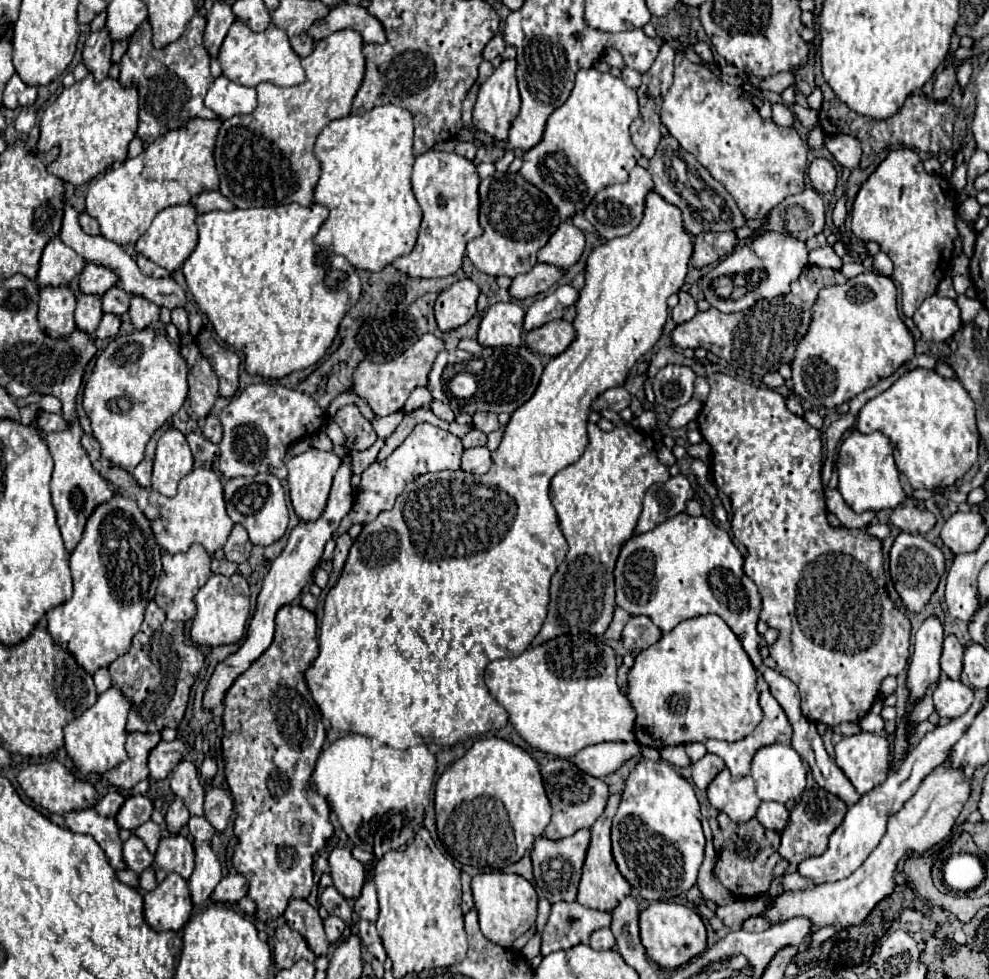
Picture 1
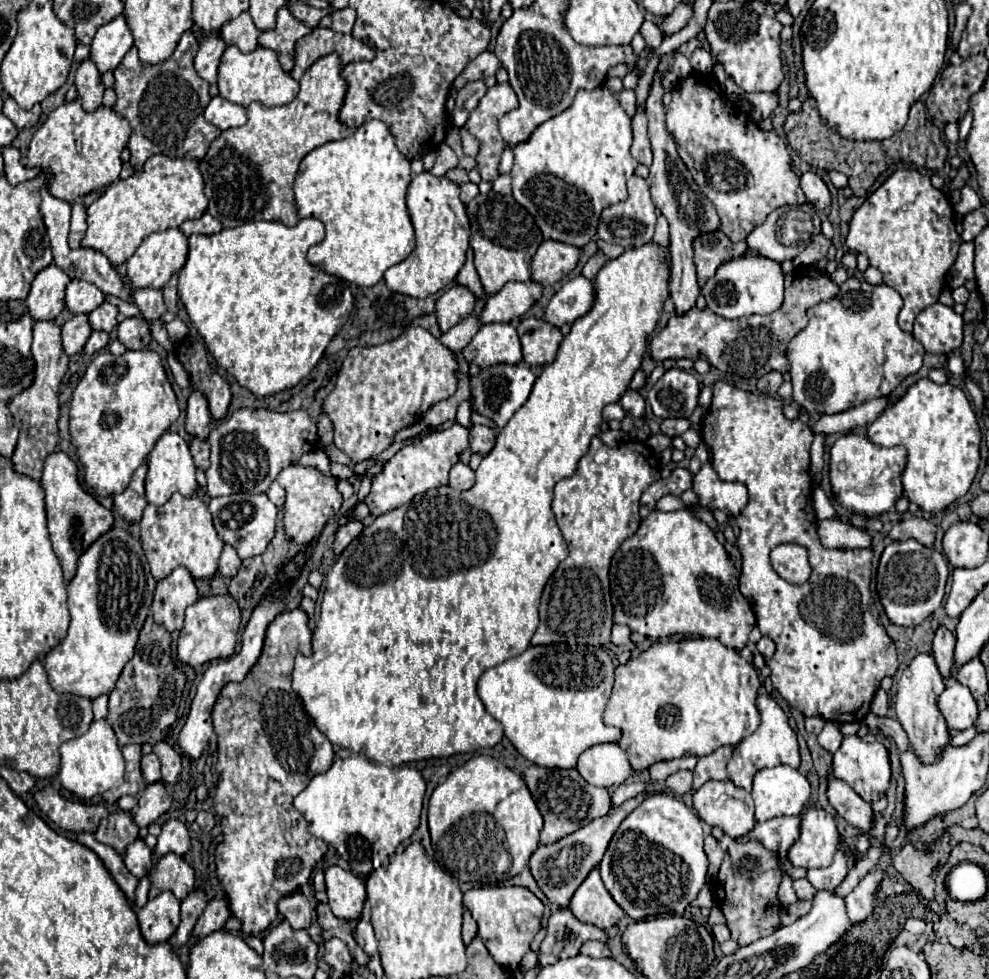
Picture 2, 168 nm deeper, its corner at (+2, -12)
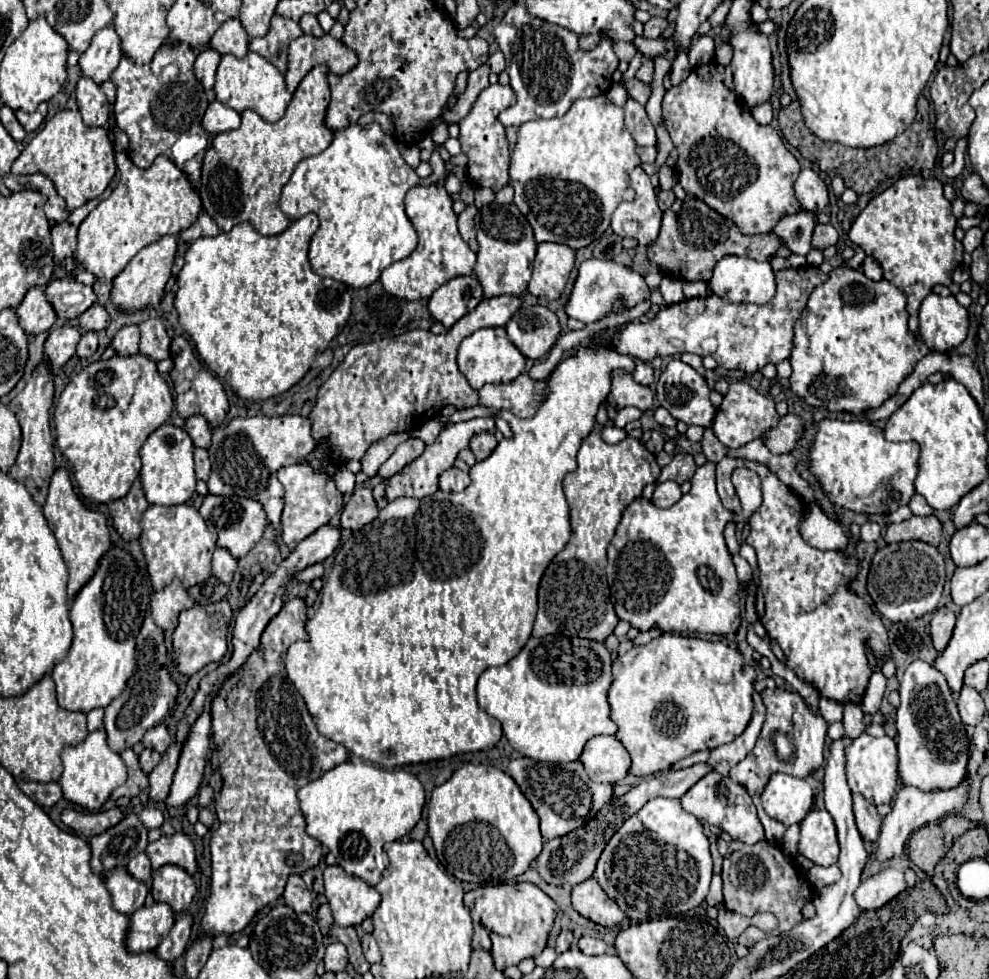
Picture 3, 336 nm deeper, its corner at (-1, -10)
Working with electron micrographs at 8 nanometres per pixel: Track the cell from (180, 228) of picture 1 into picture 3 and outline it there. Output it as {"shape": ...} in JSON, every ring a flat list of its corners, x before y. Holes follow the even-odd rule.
{"shape":[[164,236,164,238,148,244,146,248,142,248,114,280,112,300,116,302,116,306,120,306,124,310,136,310,136,308,160,304,164,286,170,280,170,270,172,270,176,252,178,252,178,238,176,236]]}

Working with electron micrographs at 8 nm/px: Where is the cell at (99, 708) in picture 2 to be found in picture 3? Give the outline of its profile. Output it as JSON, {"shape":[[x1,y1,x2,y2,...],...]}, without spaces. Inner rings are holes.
{"shape":[[94,708,88,712,88,730,98,730,102,728,102,718,104,718,104,708]]}

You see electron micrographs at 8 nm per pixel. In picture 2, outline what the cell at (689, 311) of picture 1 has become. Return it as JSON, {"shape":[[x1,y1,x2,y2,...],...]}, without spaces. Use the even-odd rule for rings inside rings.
{"shape":[[671,52,671,54,663,54,659,64,657,64,657,72,653,76,653,86,649,88,649,96,647,96,647,120,649,120,649,138,651,138,651,148,653,148,653,164,649,168,649,178,647,184,651,186,651,198,655,202,655,206,661,210,661,214,669,220,669,228,671,228,671,282,669,282,669,294,675,302,677,314,687,312,689,308,695,306,695,300,701,292,699,284,697,284,697,276,695,276,695,268,693,268,693,240,701,234,701,232,713,232,719,230,719,216,717,210,713,208,713,204,709,204,709,200,701,194,701,190,697,188,697,184,693,182,693,176,687,172,683,160,677,154,677,146,671,138,671,134,665,128,665,106,663,106,663,94,665,88,661,86,661,74,673,70,679,76,689,76,691,74,691,64,687,60,687,56,683,56,681,52]]}

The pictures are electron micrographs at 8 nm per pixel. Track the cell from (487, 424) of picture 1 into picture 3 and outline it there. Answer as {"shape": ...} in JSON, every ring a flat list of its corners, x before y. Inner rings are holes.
{"shape":[[480,432,480,434,476,434,472,440,470,440,470,450,474,452,474,456,476,456,476,460,484,460,484,458,488,458,490,454,492,454,492,450,496,448,496,438,494,438,494,434,490,434,490,432]]}

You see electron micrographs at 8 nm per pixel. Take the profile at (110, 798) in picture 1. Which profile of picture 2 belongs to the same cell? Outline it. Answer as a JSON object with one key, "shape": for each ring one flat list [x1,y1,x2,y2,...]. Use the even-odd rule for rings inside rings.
{"shape":[[117,810,117,812,111,812,99,824,99,828,95,832,95,838,101,844,111,846,115,852,125,854,127,846,133,844,135,840,139,840,139,828,137,828,131,814,127,814,123,810]]}

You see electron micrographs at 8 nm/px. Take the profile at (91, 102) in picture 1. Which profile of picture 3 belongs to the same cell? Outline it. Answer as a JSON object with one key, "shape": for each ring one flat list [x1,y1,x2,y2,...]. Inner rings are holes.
{"shape":[[60,110,22,150,22,154,12,164,12,172,44,172,54,182,58,194,66,200,68,210,74,210,102,194,116,174,116,156,108,128,84,126,78,110]]}

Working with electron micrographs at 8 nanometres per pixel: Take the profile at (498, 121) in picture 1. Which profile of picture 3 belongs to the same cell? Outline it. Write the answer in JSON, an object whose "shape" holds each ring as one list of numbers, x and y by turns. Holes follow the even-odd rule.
{"shape":[[492,84,480,92,470,114,464,120,460,120,460,144,462,144,462,152,468,154,468,178,476,186,488,186,492,190,500,190,510,180,508,178,510,150,498,114,508,106,512,106,514,102,516,102,516,94,510,86]]}

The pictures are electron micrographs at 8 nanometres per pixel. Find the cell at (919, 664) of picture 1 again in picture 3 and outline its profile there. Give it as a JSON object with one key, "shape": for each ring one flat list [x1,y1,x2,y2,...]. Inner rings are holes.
{"shape":[[912,662,900,680,898,728,898,772,902,784,920,790,946,790,962,782,968,764,968,738,958,716,946,678,928,662]]}

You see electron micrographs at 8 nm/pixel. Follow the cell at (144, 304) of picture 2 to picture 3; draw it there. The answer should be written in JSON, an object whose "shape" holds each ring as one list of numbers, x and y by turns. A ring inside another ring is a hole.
{"shape":[[148,318,146,322,140,324,140,354,150,356,152,360,160,362,170,358,170,336,166,334,164,318]]}

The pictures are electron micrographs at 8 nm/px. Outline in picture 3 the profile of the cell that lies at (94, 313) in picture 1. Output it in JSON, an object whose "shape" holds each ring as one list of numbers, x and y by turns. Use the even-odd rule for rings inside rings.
{"shape":[[72,324,52,330,44,344,44,354,50,360,50,364,54,368,64,366,76,354,76,346,78,346,80,338,82,338,80,328,72,326]]}

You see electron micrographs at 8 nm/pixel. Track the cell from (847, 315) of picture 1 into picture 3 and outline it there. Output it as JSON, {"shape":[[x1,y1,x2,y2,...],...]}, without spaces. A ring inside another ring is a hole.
{"shape":[[834,268,830,278,816,286,808,298,808,306,802,310,794,324,792,340,792,376,790,388,802,400,814,408,826,408,830,412,850,412,854,416,868,408,880,406,892,398,900,382,912,374,914,366,928,354,928,346,916,340,908,330,906,294,886,280,870,280,862,270]]}

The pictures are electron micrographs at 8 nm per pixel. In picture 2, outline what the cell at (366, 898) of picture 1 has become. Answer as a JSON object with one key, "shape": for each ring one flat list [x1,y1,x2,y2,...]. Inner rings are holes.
{"shape":[[359,920,357,930,355,930,355,940,357,940,357,944,365,950,367,956,377,956,377,940,375,940,371,922]]}

